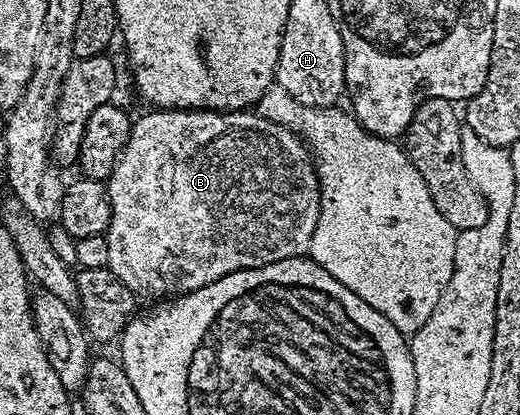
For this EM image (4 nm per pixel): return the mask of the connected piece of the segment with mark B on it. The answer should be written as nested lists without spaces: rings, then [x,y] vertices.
[[[155,108],[150,111],[152,114],[143,114],[140,118],[136,117],[131,124],[131,131],[127,137],[127,142],[123,145],[123,153],[120,154],[111,175],[107,177],[105,183],[107,187],[107,199],[111,205],[111,219],[107,225],[107,243],[109,244],[109,260],[106,269],[113,272],[113,276],[117,276],[117,280],[121,280],[121,284],[125,284],[125,288],[132,290],[137,296],[143,294],[147,298],[155,298],[151,300],[163,300],[168,296],[182,296],[201,288],[205,284],[213,284],[213,280],[221,280],[221,276],[229,276],[238,270],[252,270],[253,268],[261,268],[265,264],[273,264],[280,262],[286,258],[302,258],[311,249],[311,241],[313,240],[313,228],[317,228],[317,216],[319,215],[319,171],[317,163],[310,150],[307,149],[307,143],[302,141],[298,134],[294,134],[287,126],[282,126],[276,122],[271,122],[267,118],[263,118],[260,114],[254,112],[220,112],[218,110],[165,110]]]

